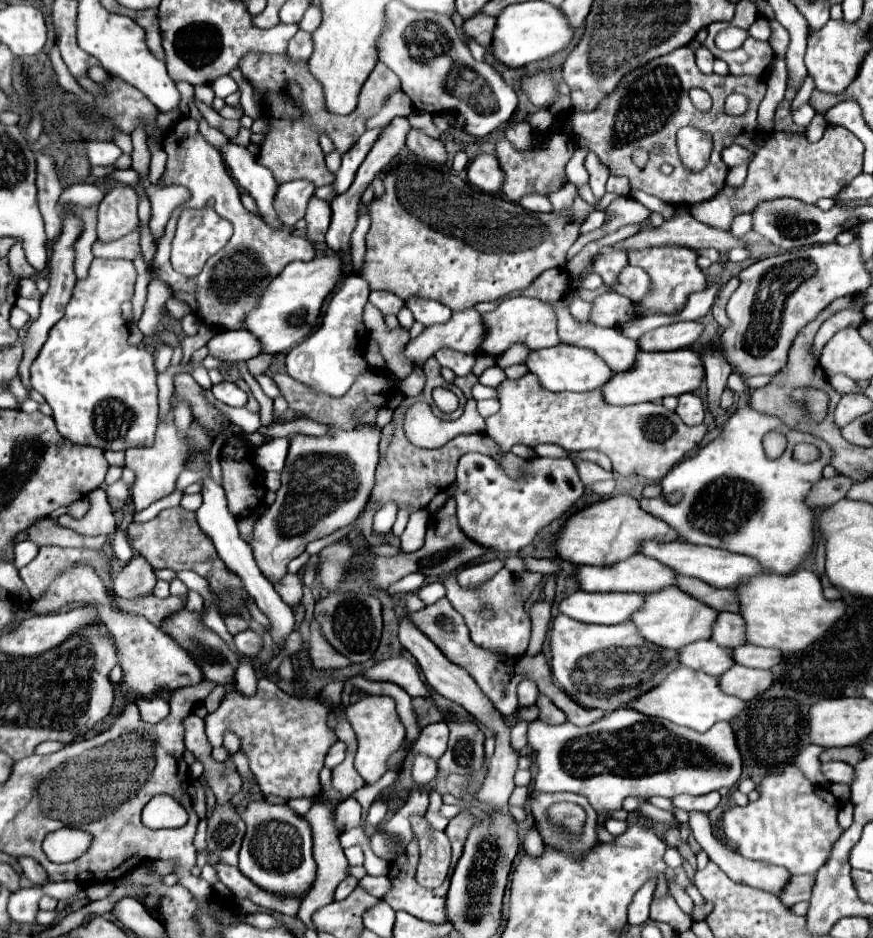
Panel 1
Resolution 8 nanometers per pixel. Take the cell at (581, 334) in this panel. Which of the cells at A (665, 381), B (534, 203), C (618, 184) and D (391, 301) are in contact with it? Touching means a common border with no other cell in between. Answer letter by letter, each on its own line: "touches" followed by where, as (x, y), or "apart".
A: touches (630, 366)
B: apart
C: apart
D: apart

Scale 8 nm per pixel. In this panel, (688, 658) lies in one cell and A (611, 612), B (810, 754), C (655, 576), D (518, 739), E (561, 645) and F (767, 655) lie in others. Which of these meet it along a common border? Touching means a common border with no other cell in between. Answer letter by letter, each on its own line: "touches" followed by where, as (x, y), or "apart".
A: apart
B: apart
C: apart
D: apart
E: touches (676, 658)
F: touches (732, 657)

